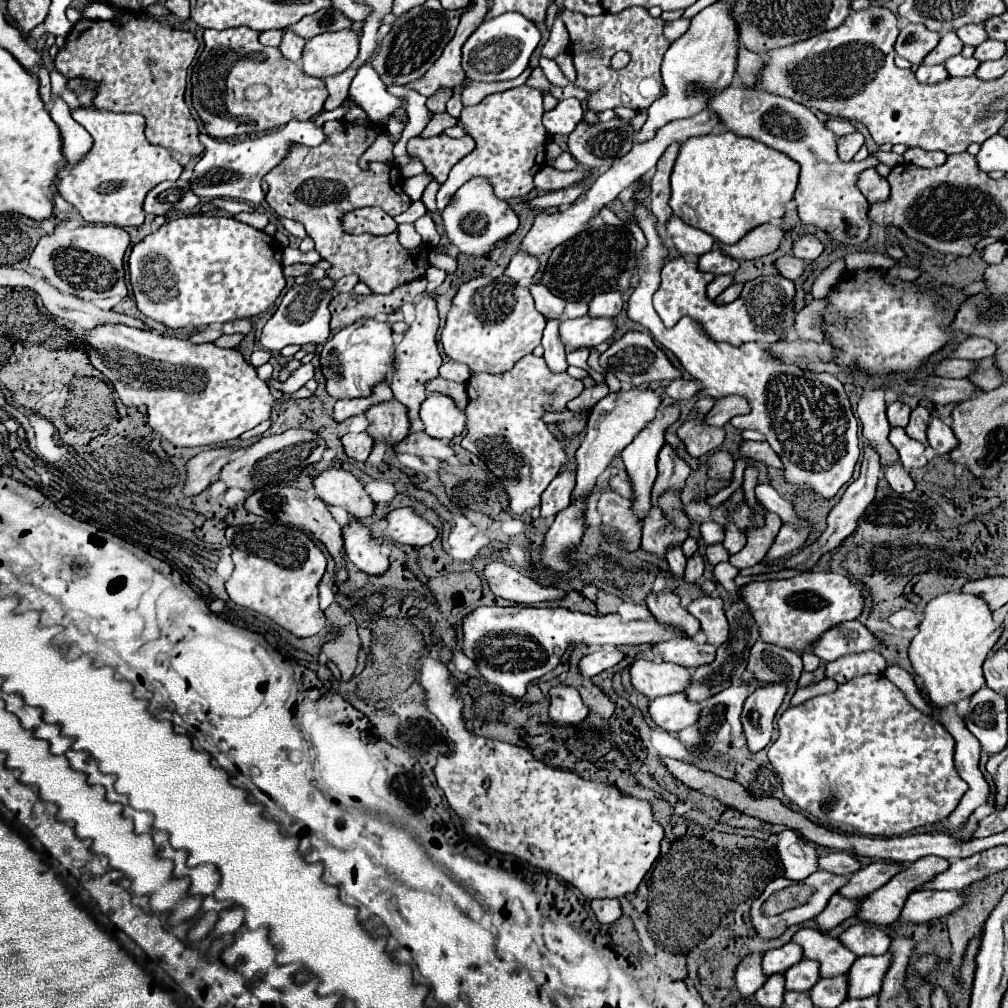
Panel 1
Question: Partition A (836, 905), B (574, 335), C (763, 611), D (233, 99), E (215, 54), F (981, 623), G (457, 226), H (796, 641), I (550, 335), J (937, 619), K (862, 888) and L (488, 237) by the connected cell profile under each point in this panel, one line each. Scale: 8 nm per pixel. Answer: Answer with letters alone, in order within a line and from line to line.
A
B
C H
D E
F J
G L
I
K

